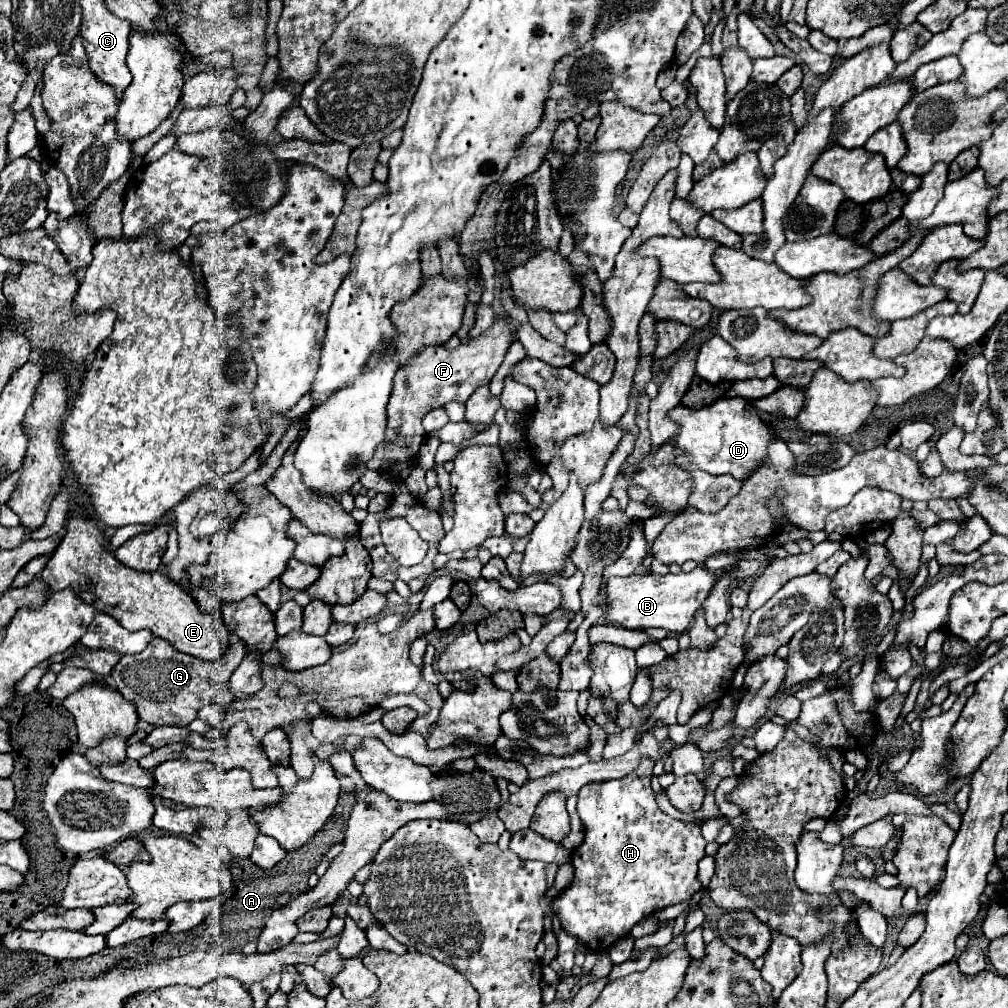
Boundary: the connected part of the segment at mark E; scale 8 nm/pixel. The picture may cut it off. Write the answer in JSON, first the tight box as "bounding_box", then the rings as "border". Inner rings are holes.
{"bounding_box":[40,515,230,661],"border":[[[74,515],[68,519],[66,535],[48,559],[40,577],[52,593],[70,587],[76,597],[92,605],[96,611],[112,615],[124,629],[148,629],[154,637],[166,639],[174,649],[204,661],[220,661],[230,645],[230,631],[226,629],[220,613],[210,615],[200,611],[198,603],[182,587],[174,585],[160,571],[138,573],[124,567],[106,551],[106,539],[96,519]]]}

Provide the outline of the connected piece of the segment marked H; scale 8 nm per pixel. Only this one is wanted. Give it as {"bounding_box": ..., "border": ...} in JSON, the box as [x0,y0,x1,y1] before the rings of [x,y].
{"bounding_box":[552,761,706,953],"border":[[[642,761],[632,775],[604,783],[588,783],[578,793],[578,815],[584,823],[586,837],[572,853],[574,879],[560,895],[554,897],[552,909],[560,919],[562,929],[568,935],[578,937],[592,953],[608,951],[618,939],[630,935],[632,927],[640,919],[668,905],[682,903],[702,889],[698,881],[698,861],[706,855],[706,841],[700,833],[700,825],[680,823],[658,809],[656,795],[650,787],[652,767],[652,761]]]}

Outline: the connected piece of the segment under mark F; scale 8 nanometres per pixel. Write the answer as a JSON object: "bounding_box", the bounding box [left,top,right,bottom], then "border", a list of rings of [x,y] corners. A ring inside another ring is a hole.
{"bounding_box":[368,313,514,471],"border":[[[500,313],[496,315],[494,325],[480,337],[460,343],[454,349],[428,347],[422,353],[418,353],[408,367],[398,369],[394,375],[394,387],[386,407],[386,415],[388,415],[386,439],[378,445],[374,457],[368,461],[368,469],[388,471],[396,463],[408,463],[408,461],[412,463],[418,457],[422,441],[426,439],[426,433],[422,431],[422,417],[428,411],[436,407],[444,407],[450,401],[466,403],[466,399],[480,385],[488,385],[494,373],[498,371],[512,341],[514,337],[510,331],[508,315]]]}

